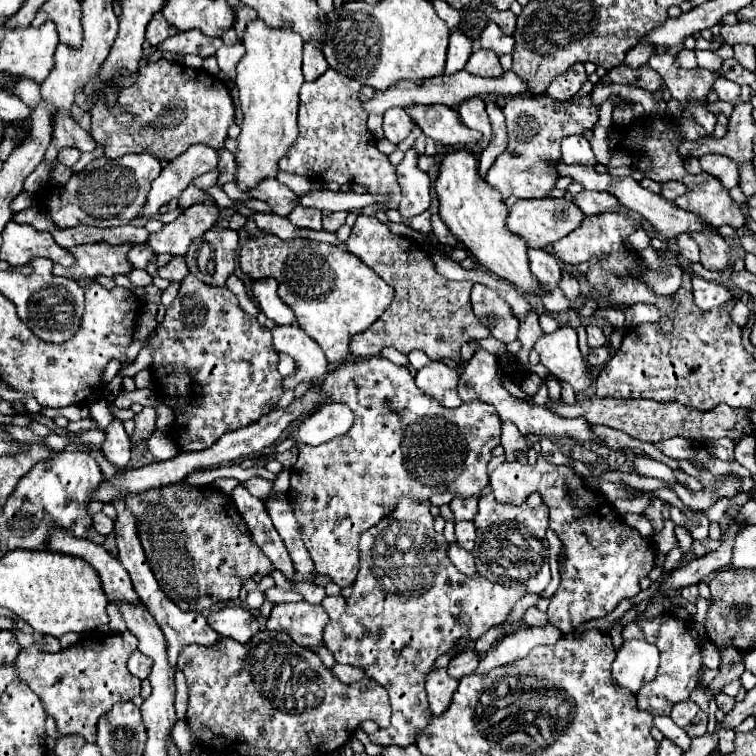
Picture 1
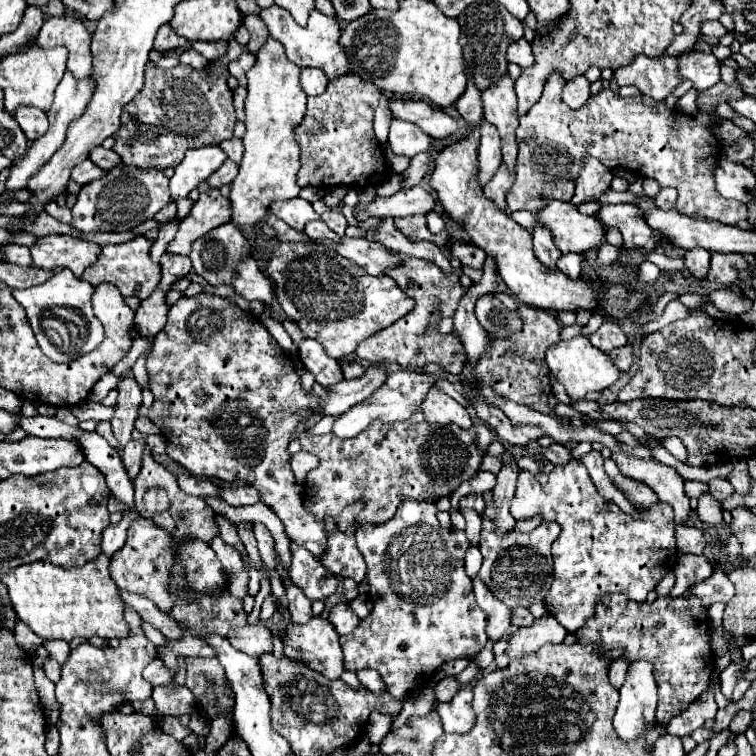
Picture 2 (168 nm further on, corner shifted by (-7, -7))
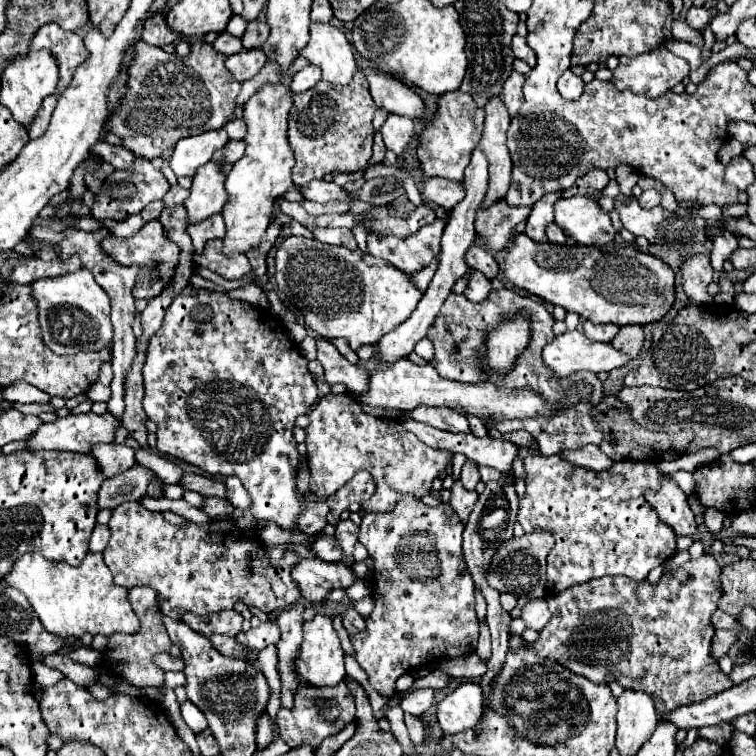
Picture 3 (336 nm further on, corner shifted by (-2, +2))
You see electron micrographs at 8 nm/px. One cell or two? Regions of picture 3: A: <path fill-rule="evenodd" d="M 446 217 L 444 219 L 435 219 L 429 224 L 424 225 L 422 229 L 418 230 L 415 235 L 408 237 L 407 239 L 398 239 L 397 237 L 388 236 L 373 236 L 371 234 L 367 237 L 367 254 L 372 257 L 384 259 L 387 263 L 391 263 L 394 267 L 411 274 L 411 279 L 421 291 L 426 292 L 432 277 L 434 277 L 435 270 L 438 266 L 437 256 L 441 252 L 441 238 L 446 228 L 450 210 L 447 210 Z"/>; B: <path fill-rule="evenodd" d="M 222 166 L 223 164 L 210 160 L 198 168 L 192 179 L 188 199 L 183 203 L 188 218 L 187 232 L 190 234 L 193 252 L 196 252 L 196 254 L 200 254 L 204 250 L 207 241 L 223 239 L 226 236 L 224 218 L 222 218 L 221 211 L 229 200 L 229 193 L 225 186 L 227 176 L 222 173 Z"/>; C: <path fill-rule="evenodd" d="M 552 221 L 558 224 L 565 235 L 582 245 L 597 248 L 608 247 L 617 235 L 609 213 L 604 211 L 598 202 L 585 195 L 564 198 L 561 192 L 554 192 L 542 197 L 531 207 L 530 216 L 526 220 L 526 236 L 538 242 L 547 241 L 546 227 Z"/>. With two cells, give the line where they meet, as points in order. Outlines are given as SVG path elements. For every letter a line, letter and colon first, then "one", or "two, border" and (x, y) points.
A: two, border (436, 258), (429, 265), (411, 274)
B: two, border (220, 213), (215, 213), (204, 220), (188, 224)
C: two, border (561, 198), (558, 198), (553, 204), (555, 220)

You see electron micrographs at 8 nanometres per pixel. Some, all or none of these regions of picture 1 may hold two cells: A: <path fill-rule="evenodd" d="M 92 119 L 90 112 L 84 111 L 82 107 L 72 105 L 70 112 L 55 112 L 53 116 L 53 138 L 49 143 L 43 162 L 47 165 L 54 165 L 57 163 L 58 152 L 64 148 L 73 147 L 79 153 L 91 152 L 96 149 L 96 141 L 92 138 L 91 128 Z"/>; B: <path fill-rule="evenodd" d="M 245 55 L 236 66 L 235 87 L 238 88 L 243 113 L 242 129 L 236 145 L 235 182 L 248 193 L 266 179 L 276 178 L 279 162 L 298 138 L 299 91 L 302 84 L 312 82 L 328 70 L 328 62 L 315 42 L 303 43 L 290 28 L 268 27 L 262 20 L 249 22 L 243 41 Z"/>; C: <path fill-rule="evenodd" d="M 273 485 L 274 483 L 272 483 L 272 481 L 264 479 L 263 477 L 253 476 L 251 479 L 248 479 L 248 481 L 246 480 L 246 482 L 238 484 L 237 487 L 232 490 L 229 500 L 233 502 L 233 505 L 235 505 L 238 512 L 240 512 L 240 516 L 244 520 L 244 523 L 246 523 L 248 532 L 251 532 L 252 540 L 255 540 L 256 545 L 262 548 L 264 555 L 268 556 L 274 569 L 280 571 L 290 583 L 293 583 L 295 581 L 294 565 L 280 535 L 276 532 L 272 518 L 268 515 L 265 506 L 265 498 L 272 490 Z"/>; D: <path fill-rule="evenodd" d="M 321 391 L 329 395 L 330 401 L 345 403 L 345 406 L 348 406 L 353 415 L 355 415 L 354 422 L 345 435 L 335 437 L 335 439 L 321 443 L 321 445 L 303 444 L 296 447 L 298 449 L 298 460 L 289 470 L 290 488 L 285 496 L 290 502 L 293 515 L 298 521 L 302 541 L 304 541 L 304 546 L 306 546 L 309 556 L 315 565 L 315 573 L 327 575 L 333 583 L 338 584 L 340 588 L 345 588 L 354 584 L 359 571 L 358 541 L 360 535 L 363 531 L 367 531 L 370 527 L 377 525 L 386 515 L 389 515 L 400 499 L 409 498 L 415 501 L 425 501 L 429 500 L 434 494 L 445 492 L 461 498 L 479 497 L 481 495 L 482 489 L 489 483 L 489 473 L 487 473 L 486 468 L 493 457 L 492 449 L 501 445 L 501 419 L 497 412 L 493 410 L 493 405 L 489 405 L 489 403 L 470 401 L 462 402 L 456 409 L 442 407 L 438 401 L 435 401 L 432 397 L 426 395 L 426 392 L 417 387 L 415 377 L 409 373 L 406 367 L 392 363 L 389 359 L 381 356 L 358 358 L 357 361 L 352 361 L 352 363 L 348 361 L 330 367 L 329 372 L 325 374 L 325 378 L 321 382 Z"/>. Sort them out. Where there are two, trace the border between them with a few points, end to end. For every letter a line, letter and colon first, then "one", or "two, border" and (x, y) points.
A: two, border (69, 112), (85, 130), (90, 132)
B: two, border (303, 43), (301, 70), (305, 81)
C: two, border (242, 483), (252, 495), (264, 500)
D: one

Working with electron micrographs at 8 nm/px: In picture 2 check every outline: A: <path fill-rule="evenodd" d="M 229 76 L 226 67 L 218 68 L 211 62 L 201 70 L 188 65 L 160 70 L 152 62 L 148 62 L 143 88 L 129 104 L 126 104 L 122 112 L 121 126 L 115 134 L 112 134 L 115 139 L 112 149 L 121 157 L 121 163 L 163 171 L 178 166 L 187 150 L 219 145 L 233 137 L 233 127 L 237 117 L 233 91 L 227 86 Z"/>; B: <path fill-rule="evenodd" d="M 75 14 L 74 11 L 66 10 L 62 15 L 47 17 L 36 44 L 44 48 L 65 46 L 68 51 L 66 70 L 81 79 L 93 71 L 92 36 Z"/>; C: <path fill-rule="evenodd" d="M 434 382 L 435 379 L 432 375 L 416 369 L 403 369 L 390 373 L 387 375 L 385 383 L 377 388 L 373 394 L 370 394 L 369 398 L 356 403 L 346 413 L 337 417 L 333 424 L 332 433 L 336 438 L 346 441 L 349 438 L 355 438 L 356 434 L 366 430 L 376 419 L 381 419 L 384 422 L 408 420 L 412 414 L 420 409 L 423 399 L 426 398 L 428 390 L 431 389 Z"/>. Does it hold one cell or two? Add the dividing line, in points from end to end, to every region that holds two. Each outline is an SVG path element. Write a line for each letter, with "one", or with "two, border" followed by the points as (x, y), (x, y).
A: one
B: one
C: one

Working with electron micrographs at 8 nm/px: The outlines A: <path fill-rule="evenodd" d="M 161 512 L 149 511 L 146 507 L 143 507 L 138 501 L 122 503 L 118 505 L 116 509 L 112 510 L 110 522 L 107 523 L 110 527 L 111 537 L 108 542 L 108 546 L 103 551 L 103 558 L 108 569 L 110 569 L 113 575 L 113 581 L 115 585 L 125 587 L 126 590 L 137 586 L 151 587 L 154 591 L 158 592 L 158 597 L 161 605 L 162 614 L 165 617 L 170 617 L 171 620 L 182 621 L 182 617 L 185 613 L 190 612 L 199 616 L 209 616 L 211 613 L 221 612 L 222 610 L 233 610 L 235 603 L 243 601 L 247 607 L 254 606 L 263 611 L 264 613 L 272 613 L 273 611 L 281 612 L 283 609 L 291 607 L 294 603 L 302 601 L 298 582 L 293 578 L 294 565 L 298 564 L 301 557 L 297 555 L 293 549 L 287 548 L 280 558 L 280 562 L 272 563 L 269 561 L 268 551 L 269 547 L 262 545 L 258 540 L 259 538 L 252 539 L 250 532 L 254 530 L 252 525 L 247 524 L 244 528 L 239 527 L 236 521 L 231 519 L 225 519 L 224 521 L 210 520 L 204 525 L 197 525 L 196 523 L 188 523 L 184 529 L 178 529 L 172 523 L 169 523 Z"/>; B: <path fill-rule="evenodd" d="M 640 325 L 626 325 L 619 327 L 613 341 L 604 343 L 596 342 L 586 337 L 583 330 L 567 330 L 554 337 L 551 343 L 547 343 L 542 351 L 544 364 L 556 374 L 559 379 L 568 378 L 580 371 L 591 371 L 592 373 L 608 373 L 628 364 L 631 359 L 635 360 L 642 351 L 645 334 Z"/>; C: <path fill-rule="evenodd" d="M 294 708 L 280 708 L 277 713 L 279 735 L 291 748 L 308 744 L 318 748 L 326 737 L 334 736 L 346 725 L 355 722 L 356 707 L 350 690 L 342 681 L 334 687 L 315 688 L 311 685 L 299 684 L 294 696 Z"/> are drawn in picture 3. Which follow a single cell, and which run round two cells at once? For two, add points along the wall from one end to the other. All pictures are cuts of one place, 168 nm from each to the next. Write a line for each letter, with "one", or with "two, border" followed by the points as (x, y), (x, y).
A: one
B: two, border (611, 341), (614, 347), (625, 352), (631, 358)
C: one

